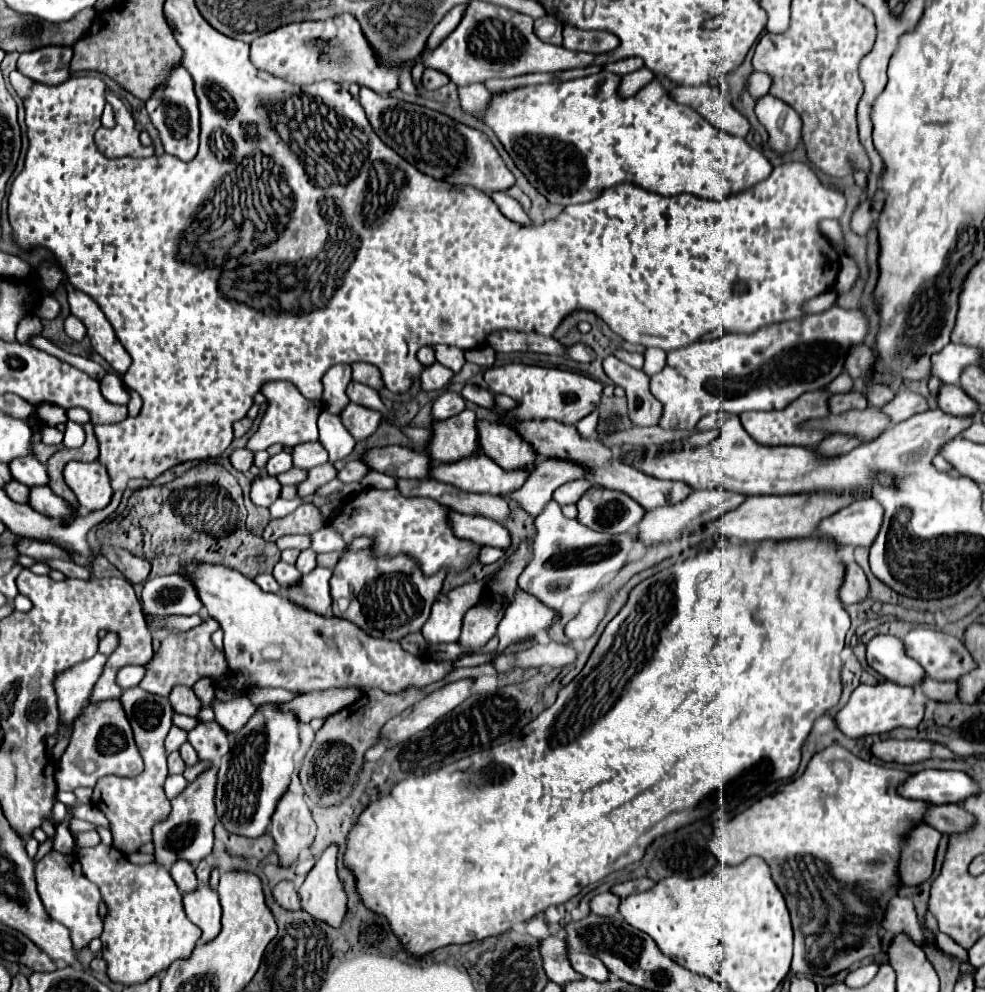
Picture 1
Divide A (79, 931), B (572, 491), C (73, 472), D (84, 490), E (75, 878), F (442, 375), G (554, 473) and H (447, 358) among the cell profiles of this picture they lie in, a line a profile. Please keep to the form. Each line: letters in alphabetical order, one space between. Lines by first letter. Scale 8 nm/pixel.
A E
B
C D
F
G
H

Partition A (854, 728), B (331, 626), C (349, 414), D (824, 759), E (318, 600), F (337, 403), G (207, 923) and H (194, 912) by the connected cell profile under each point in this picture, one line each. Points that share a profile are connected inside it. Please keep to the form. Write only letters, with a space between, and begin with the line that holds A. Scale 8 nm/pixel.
A
B
C
D
E
F
G H

